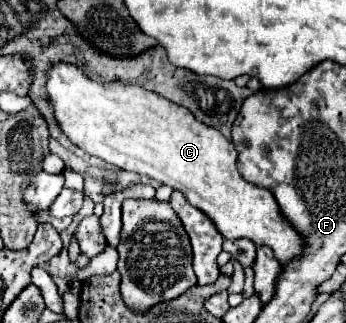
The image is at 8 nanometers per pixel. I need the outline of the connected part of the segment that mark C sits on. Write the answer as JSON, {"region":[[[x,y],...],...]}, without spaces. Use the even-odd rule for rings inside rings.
{"region":[[[59,62],[49,70],[47,94],[49,102],[55,108],[55,118],[61,130],[69,136],[73,144],[77,144],[87,154],[97,156],[121,170],[143,174],[151,180],[157,180],[159,184],[169,184],[173,190],[183,192],[191,206],[199,208],[201,212],[205,212],[209,220],[213,220],[215,228],[223,238],[227,240],[247,238],[255,246],[269,246],[273,248],[281,264],[287,264],[291,258],[297,258],[303,252],[303,240],[299,232],[289,224],[289,220],[285,220],[285,216],[281,214],[273,192],[247,182],[237,170],[235,146],[215,128],[197,122],[187,108],[169,102],[163,96],[145,90],[143,86],[119,82],[99,84],[87,78],[85,72],[81,72],[81,68],[65,62]]]}

